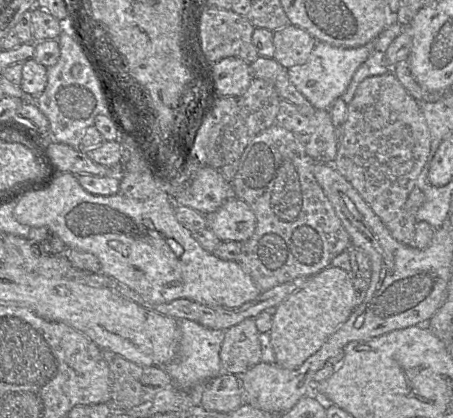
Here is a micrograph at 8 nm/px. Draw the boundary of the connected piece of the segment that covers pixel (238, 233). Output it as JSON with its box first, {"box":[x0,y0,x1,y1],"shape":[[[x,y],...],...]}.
{"box":[203,198,256,243],"shape":[[[229,198],[216,211],[203,214],[209,228],[220,241],[242,243],[249,239],[256,228],[256,217],[243,200]]]}

